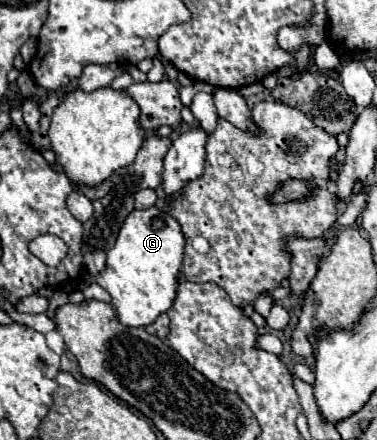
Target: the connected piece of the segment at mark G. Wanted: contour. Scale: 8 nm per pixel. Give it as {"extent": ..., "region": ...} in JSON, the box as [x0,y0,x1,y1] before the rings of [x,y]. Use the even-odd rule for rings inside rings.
{"extent":[90,206,186,328],"region":[[[152,206],[146,210],[134,210],[128,214],[128,218],[124,220],[118,232],[114,248],[108,252],[106,268],[98,276],[90,278],[92,282],[98,282],[104,290],[108,290],[108,294],[112,296],[116,314],[124,326],[130,326],[130,328],[148,326],[160,314],[164,314],[170,308],[170,304],[174,304],[174,296],[178,290],[178,274],[184,260],[184,246],[186,246],[186,238],[184,238],[182,226],[168,212]]]}

